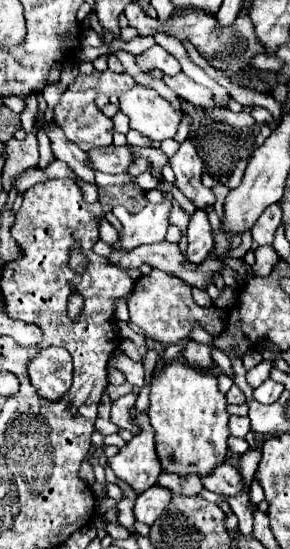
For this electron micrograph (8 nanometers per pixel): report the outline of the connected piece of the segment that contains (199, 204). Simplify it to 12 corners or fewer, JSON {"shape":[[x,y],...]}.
{"shape":[[192,138],[170,158],[176,186],[196,208],[216,202],[200,180],[204,164]]}

